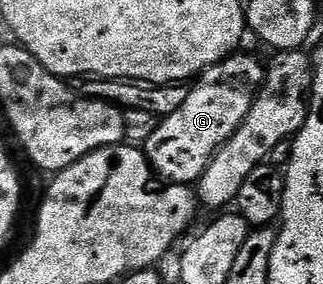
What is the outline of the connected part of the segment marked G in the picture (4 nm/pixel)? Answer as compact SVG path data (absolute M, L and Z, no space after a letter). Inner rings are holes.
M231 54L219 64L207 68L193 81L184 106L161 117L144 151L150 167L163 181L172 184L197 185L212 158L236 134L249 114L254 99L266 79L266 68L254 56Z

